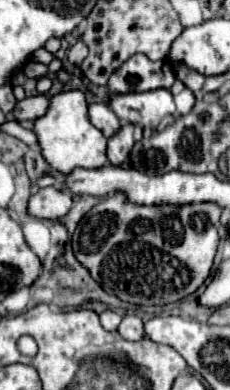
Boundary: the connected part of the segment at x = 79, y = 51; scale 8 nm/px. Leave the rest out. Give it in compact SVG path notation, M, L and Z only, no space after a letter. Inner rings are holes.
M80 39L70 47L70 51L68 51L68 59L70 59L70 63L82 63L84 59L86 59L86 55L88 55L88 47L86 47L86 43L82 43Z

